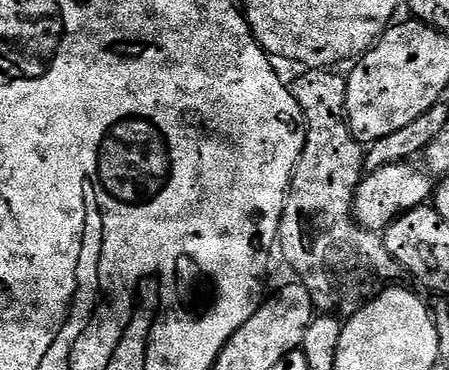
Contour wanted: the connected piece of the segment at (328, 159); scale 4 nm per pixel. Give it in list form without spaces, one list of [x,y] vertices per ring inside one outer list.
[[[309,68],[307,70],[301,71],[301,76],[297,78],[296,81],[291,81],[290,87],[292,90],[292,93],[294,94],[294,98],[298,102],[298,106],[302,110],[302,114],[304,115],[304,124],[308,129],[306,130],[306,142],[304,143],[304,149],[302,150],[302,154],[300,155],[299,162],[296,163],[296,169],[292,171],[292,184],[288,187],[288,198],[284,201],[284,213],[282,214],[282,222],[280,223],[280,235],[278,237],[278,252],[280,248],[280,252],[282,255],[284,255],[284,260],[286,263],[289,264],[290,267],[293,268],[294,271],[297,272],[299,283],[302,283],[306,286],[306,290],[310,290],[310,294],[312,295],[312,303],[315,305],[317,309],[321,313],[324,314],[339,314],[341,317],[347,318],[349,316],[354,315],[355,312],[358,310],[362,310],[365,306],[365,304],[368,303],[368,301],[372,300],[376,297],[376,295],[389,283],[388,280],[391,278],[392,275],[395,274],[395,272],[398,272],[398,265],[395,260],[392,259],[392,255],[390,254],[390,250],[386,250],[386,246],[384,245],[383,239],[373,229],[370,228],[361,228],[359,224],[356,223],[354,219],[354,205],[356,202],[356,188],[360,184],[360,181],[362,177],[365,175],[364,171],[364,154],[365,149],[352,137],[352,131],[350,130],[350,126],[348,125],[348,112],[346,111],[346,90],[348,89],[348,81],[345,79],[343,75],[339,76],[339,71],[336,70],[329,70],[326,68]]]

